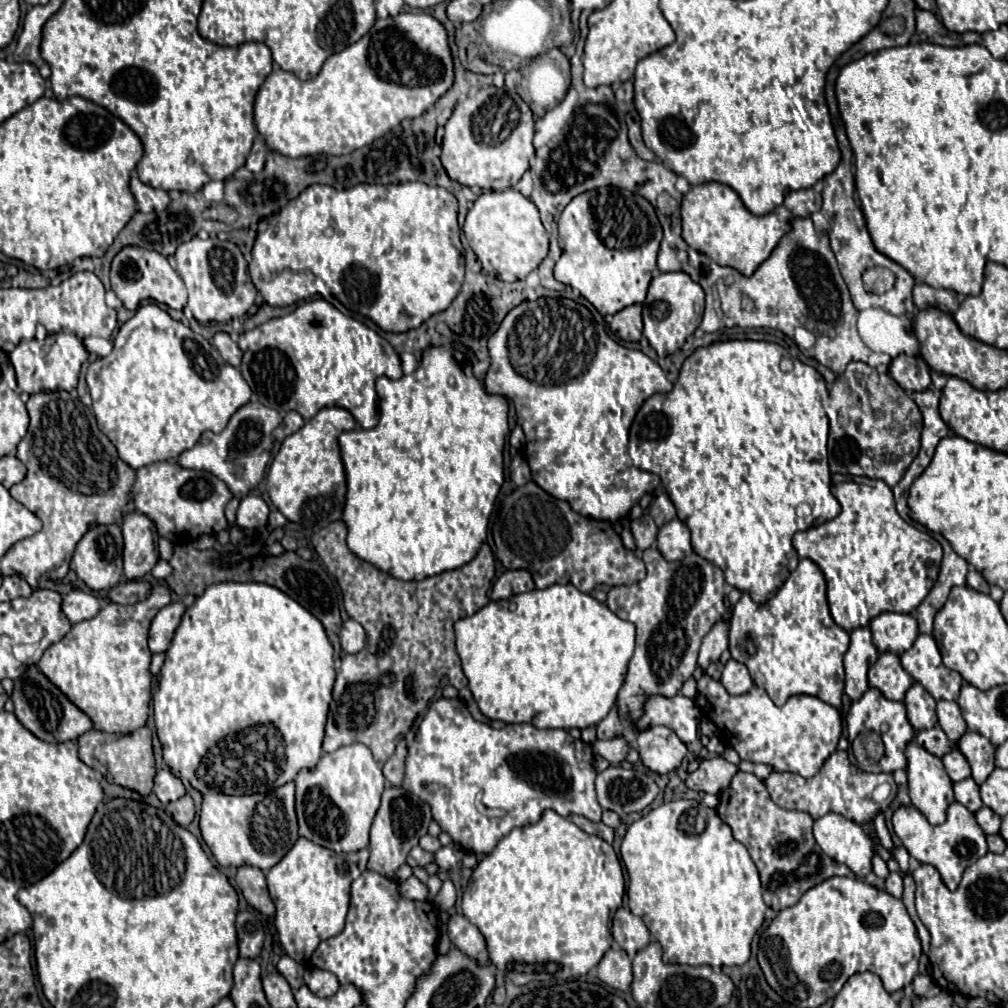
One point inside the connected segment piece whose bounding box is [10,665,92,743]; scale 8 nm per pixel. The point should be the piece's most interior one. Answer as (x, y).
(40, 706)

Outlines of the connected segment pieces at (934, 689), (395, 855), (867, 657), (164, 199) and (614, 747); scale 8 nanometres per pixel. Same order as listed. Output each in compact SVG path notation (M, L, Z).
M920 633L914 641L914 645L900 655L900 663L904 671L918 683L924 685L924 689L938 701L956 701L962 687L962 677L946 669L942 665L940 651L936 647L936 641L932 635Z
M388 787L382 793L382 803L376 811L372 829L370 829L370 861L368 869L376 871L384 877L394 877L400 865L406 863L406 855L412 847L418 845L420 835L428 833L428 825L432 821L432 811L426 801L420 801L414 793L402 787Z
M858 627L850 633L850 647L844 655L844 691L846 695L856 701L868 689L868 669L876 663L878 649L872 643L872 633L868 627Z
M132 171L130 173L130 191L136 199L138 211L142 213L150 213L150 211L164 211L170 203L170 197L166 191L162 189L152 189L150 185L144 185L138 175Z
M612 739L602 743L592 743L592 753L610 761L610 765L620 765L628 753L628 743L624 739Z

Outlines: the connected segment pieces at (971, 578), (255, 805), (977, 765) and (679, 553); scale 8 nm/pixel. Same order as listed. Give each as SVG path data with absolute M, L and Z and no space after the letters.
M970 567L970 569L968 569L966 583L968 583L972 589L980 591L980 593L988 593L988 591L990 591L990 585L984 581L984 577L982 577L974 567Z
M286 783L270 793L272 797L260 795L260 793L242 795L242 797L228 797L222 793L204 795L202 809L200 809L200 831L202 831L204 843L210 847L218 865L222 867L252 865L262 871L268 871L292 849L292 845L298 839L298 823L296 823L296 813L294 813L294 783Z
M966 731L958 741L958 749L964 753L972 767L972 779L982 785L986 777L994 771L994 745L980 733Z
M672 519L658 531L658 549L666 561L678 561L692 555L690 531L680 519Z

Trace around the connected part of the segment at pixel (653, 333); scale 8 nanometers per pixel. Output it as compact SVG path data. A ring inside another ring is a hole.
M672 271L660 273L648 287L648 297L642 307L644 337L656 349L658 355L670 355L684 345L684 341L696 331L704 313L704 291L686 273Z

